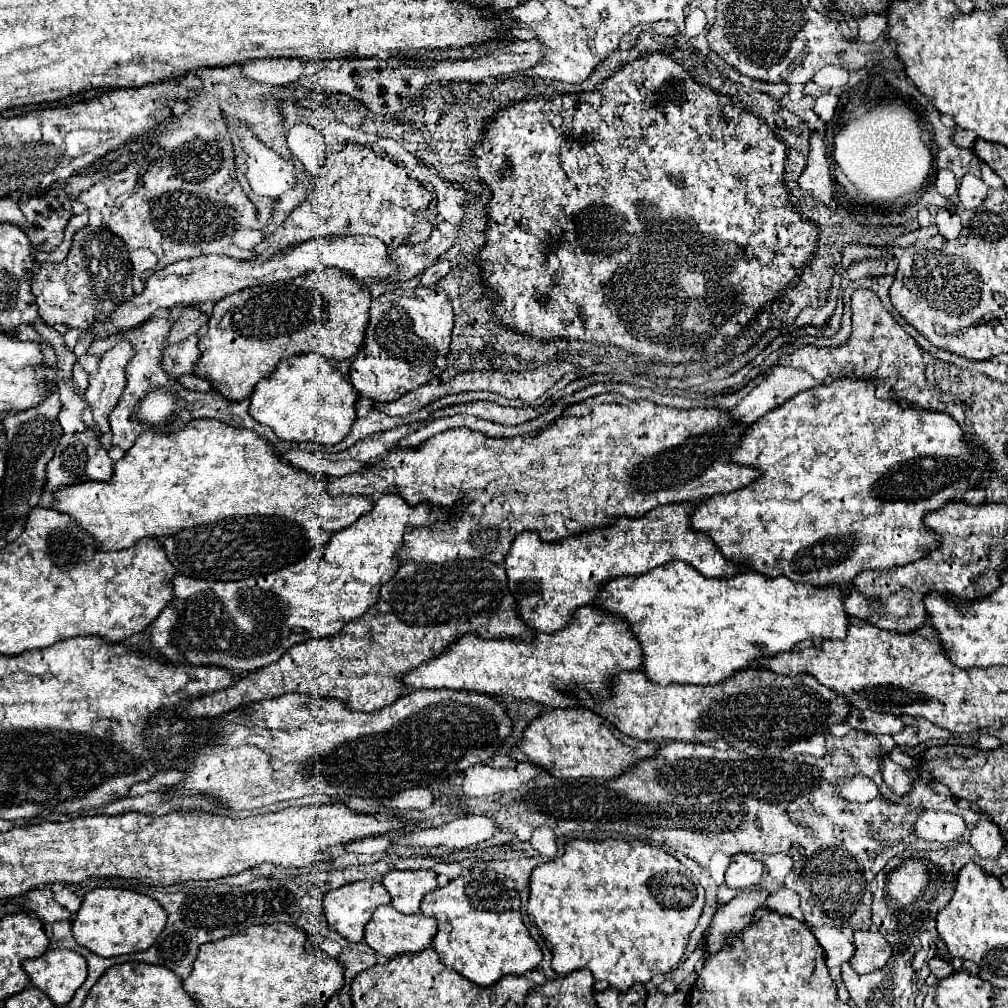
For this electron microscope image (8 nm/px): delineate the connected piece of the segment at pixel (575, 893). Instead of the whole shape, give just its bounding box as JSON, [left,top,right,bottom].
[527,839,705,993]

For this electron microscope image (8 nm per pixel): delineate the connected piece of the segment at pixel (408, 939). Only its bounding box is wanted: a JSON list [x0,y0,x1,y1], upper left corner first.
[365,905,437,959]

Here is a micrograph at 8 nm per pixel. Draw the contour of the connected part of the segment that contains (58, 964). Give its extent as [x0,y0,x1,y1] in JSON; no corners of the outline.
[21,949,87,1005]

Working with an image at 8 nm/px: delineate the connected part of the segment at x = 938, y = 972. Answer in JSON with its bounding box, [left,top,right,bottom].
[929,957,955,979]

